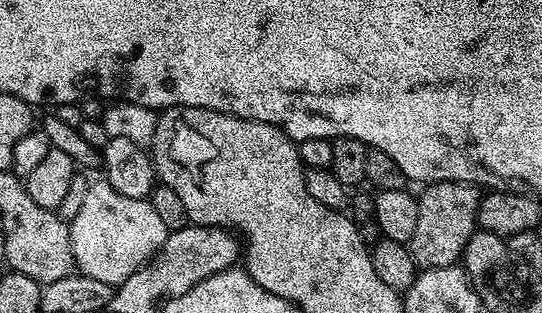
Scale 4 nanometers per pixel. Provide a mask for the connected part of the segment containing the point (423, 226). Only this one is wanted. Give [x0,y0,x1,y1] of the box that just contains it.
[410,182,481,270]

